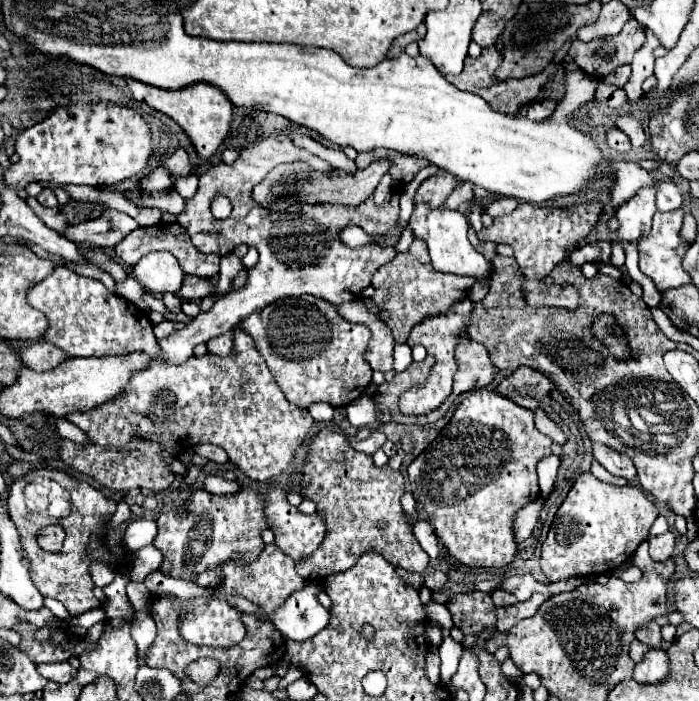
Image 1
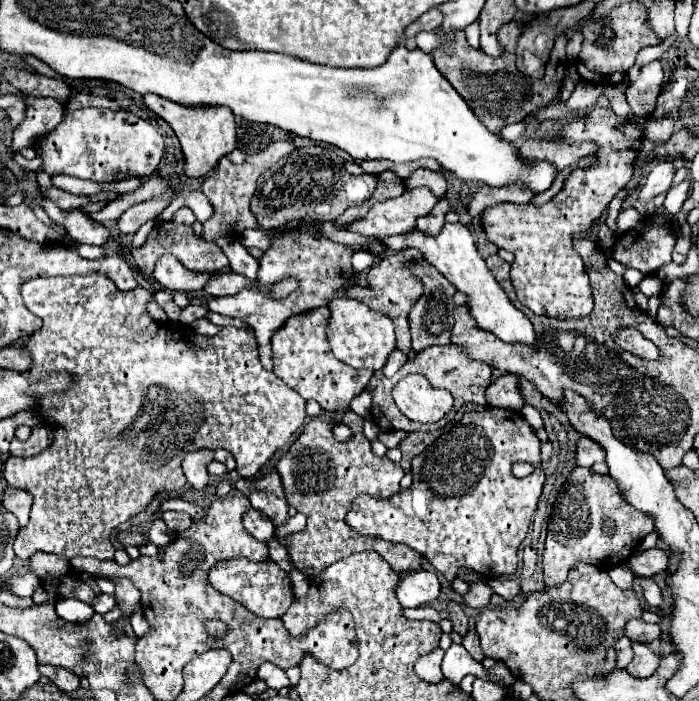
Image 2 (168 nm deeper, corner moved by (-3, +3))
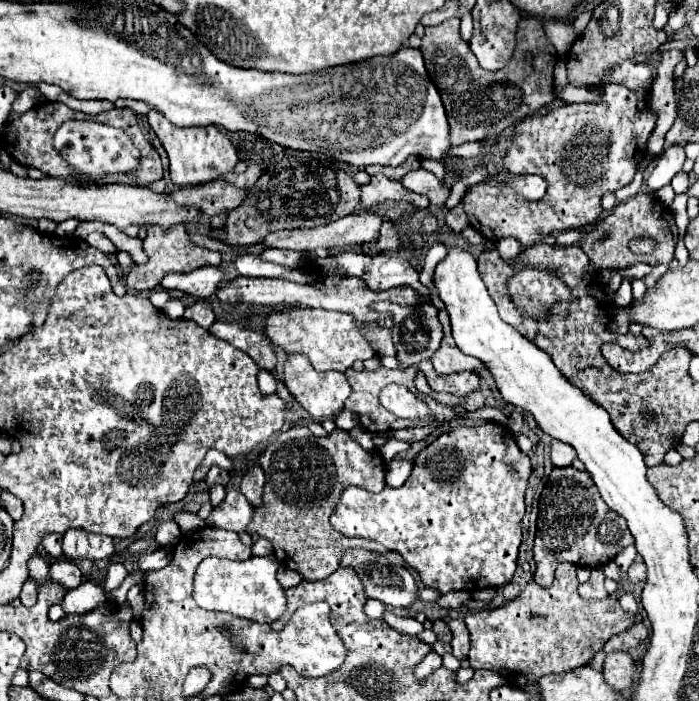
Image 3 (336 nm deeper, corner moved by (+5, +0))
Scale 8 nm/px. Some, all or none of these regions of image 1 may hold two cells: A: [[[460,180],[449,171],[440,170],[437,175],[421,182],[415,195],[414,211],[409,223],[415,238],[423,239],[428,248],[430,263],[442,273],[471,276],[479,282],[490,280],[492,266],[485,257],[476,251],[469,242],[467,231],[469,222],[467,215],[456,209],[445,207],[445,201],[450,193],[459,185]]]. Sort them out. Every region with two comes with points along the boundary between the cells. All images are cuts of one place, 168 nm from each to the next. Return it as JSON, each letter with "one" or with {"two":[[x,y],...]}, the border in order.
{"A":{"two":[[415,204],[425,201],[431,207],[443,206]]}}

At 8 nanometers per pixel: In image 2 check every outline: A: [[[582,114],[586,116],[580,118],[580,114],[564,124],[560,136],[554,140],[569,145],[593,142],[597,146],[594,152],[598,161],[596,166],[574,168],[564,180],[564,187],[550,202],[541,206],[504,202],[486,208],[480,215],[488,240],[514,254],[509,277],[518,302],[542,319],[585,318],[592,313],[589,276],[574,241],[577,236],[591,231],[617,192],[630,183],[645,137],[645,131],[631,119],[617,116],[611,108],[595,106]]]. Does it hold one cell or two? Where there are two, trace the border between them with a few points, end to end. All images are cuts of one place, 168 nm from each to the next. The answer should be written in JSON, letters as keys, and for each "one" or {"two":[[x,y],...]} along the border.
{"A":"one"}

